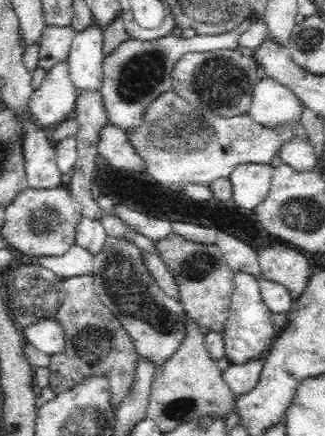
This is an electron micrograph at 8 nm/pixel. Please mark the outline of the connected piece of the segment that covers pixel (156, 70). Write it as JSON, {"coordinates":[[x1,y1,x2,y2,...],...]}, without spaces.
{"coordinates":[[248,18,230,32,217,36,196,34,191,38,174,36,171,31,163,37,151,41,127,39,105,55,103,61,103,81,97,90,101,92,108,123,117,128,129,131,141,127,145,120,146,109,163,93,172,89,172,71,175,64,189,52,205,53,213,50,237,49,237,39,251,25]]}

